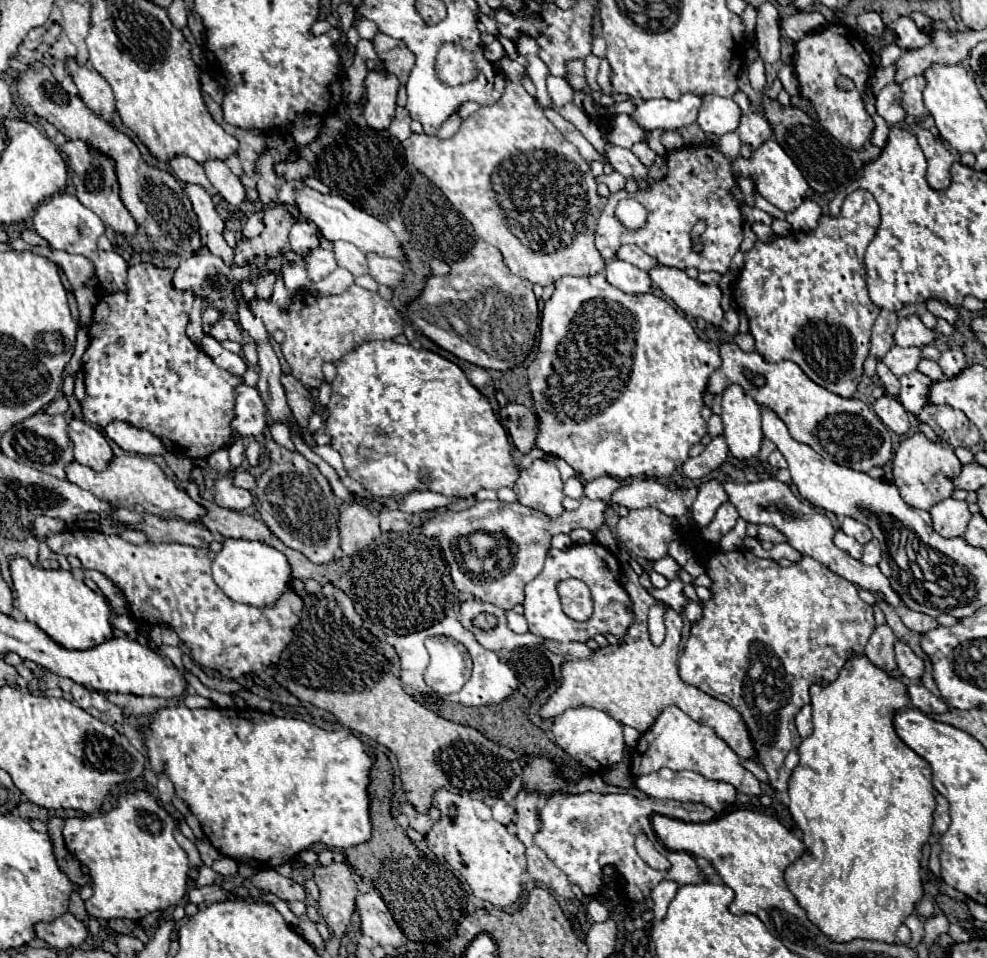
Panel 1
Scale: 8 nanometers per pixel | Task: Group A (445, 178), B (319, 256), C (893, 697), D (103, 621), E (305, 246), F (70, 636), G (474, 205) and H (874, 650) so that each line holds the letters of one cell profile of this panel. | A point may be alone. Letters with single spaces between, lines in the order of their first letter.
A G
B
C
D F
E
H

